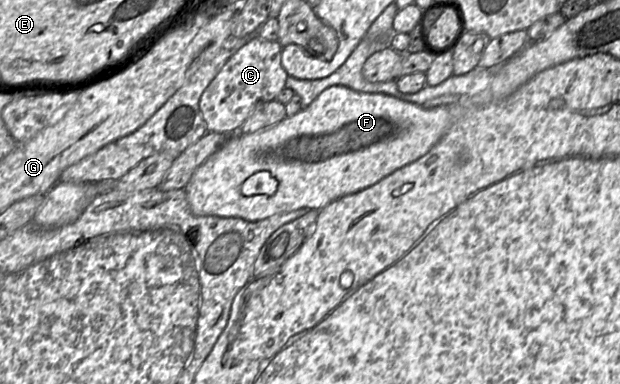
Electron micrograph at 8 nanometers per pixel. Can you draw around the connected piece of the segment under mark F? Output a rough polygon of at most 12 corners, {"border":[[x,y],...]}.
{"border":[[331,86],[231,134],[197,216],[321,210],[424,156],[468,108]]}

